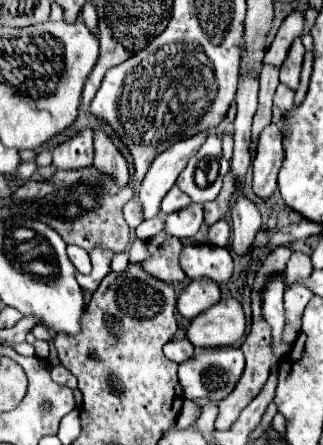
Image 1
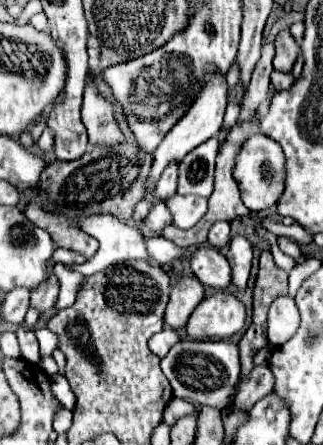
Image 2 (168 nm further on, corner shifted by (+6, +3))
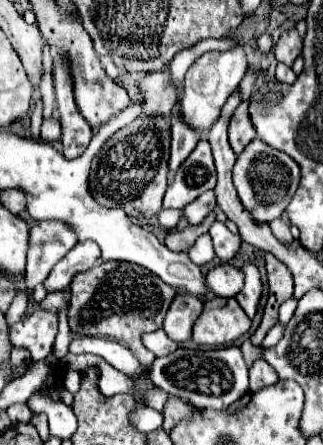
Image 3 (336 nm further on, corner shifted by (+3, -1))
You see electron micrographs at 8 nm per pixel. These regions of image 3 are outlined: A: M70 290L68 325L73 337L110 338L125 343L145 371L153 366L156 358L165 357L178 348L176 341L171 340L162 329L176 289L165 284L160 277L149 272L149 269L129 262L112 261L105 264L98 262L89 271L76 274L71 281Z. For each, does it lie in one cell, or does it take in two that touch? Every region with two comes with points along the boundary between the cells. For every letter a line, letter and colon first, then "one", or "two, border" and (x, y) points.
A: two, border (161, 328), (146, 332), (141, 337), (142, 344), (155, 358)

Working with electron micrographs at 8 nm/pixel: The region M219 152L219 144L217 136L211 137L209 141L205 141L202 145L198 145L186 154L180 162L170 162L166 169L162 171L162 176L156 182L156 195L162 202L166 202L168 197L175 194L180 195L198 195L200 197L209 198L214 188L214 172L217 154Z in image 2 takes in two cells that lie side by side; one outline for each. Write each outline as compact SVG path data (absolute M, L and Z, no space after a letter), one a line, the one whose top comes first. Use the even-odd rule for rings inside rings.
M217 136L211 137L202 145L198 145L186 154L179 162L179 175L177 177L177 194L180 195L198 195L209 198L214 188L214 172L219 144Z
M170 162L166 169L162 171L162 176L156 182L156 195L162 202L166 202L168 197L177 194L177 177L179 175L179 162Z

